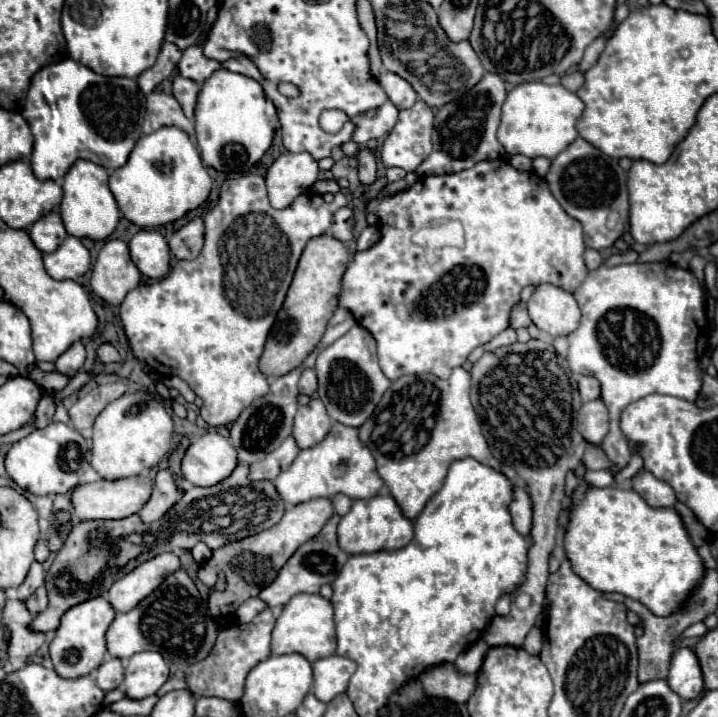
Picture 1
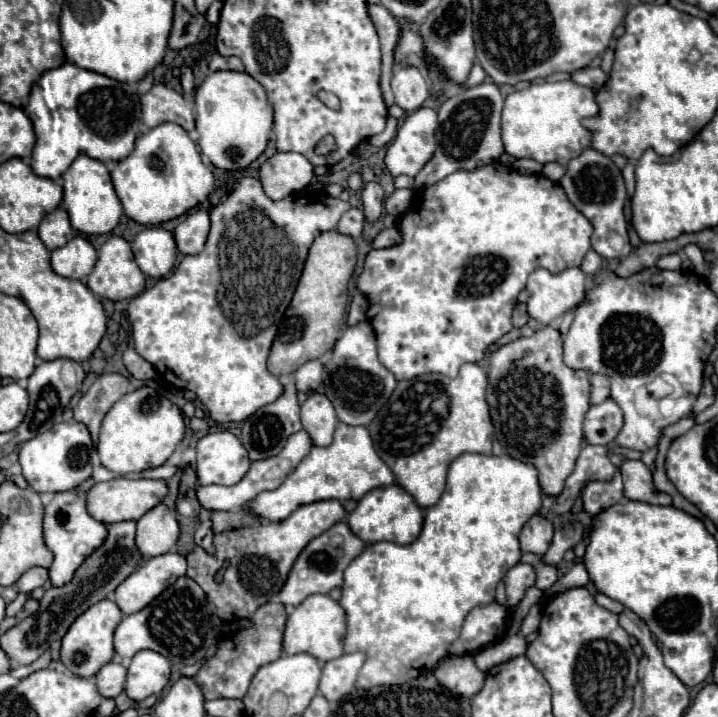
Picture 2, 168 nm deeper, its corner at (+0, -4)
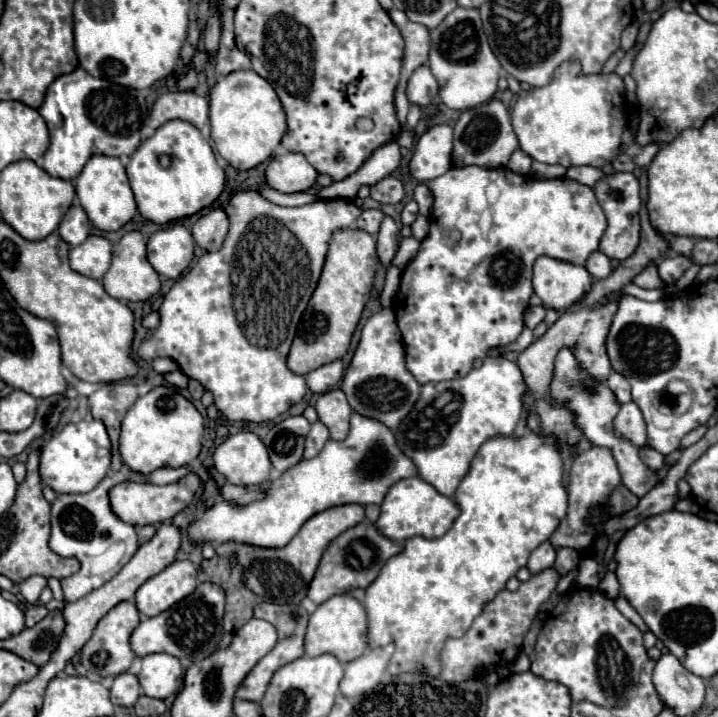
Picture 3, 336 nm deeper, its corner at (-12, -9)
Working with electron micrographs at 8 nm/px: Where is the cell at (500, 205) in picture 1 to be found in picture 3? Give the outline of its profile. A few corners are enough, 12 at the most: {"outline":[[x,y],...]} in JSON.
{"outline":[[452,167],[392,305],[420,385],[516,341],[540,255],[606,217],[568,177]]}

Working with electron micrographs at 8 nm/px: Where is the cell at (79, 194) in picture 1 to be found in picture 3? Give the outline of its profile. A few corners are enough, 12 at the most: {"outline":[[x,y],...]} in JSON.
{"outline":[[94,155],[76,177],[90,221],[118,231],[136,213],[118,157]]}

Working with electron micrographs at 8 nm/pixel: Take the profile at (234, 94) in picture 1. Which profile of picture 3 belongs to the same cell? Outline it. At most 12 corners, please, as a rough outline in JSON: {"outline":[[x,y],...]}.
{"outline":[[252,69],[210,91],[216,151],[236,169],[286,133],[276,91]]}

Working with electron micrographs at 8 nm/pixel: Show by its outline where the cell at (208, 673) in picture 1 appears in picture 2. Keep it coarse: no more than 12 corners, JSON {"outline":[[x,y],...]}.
{"outline":[[284,606],[218,640],[194,680],[206,700],[242,698],[282,656]]}

